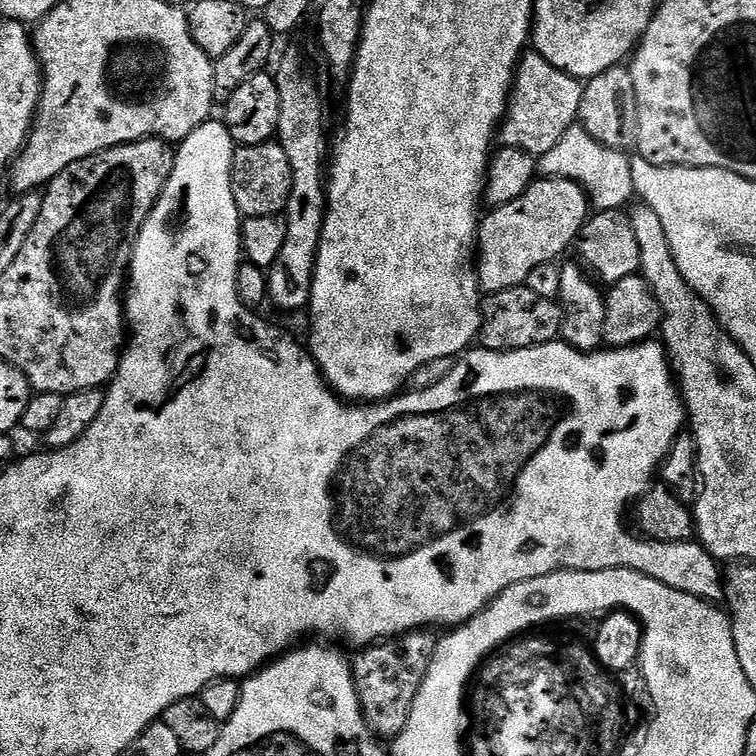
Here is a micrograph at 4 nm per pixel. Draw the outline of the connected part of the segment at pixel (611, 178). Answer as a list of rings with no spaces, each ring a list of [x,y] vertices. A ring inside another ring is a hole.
[[[574,126],[562,134],[558,146],[539,157],[538,172],[541,177],[553,180],[572,180],[588,193],[593,209],[602,212],[623,209],[633,199],[632,175],[628,165],[629,157],[619,148],[608,148],[590,138],[587,131]],[[629,199],[629,200],[628,200]],[[628,200],[628,201],[627,201]]]

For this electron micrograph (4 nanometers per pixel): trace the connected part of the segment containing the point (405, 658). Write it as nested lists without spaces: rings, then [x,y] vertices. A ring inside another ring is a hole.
[[[428,630],[403,632],[400,636],[381,639],[357,651],[360,653],[356,657],[351,657],[354,686],[360,699],[364,721],[373,737],[391,742],[402,734],[414,706],[414,698],[418,698],[418,690],[422,686],[426,670],[430,670],[436,642],[437,637]]]

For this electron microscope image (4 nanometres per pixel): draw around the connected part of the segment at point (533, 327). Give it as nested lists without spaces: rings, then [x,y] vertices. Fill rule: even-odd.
[[[525,286],[491,293],[483,301],[480,313],[479,347],[488,348],[491,352],[513,352],[519,348],[533,348],[539,344],[548,344],[559,337],[563,317],[564,313],[557,301],[542,298],[541,295],[534,294],[532,290]]]

